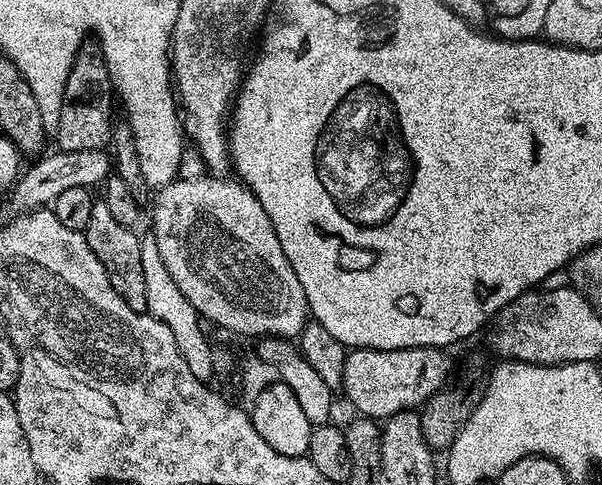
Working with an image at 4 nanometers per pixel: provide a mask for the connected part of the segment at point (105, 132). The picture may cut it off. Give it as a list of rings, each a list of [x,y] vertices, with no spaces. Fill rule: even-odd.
[[[81,48],[80,54],[76,57],[76,62],[72,64],[70,75],[66,79],[66,91],[62,99],[62,111],[60,112],[60,122],[54,130],[54,137],[61,150],[66,152],[82,152],[103,150],[112,141],[114,118],[112,119],[112,101],[114,105],[114,90],[112,82],[108,79],[108,68],[104,63],[104,57],[100,54],[99,48]]]

